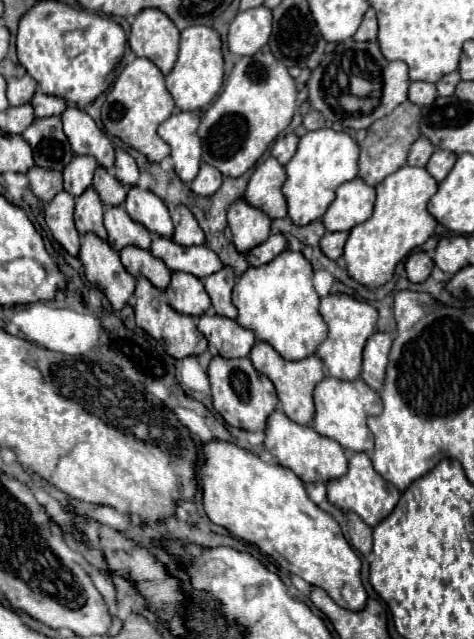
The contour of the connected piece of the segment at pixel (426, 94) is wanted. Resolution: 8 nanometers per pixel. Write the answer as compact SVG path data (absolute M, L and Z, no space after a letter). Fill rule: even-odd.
M414 81L414 83L410 85L410 91L408 91L408 101L412 101L412 103L414 103L414 105L418 105L418 107L432 105L436 97L438 97L438 91L436 91L436 85L434 85L434 83Z

